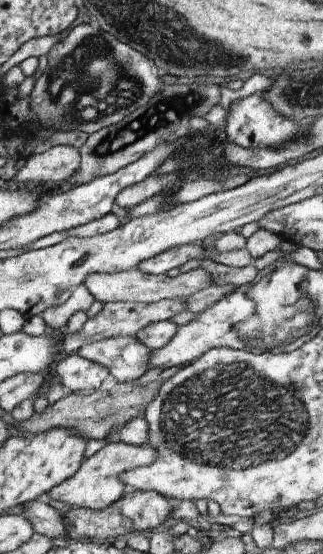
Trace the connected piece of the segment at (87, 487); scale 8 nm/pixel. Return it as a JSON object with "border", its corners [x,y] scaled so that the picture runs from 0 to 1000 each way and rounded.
{"border":[[[341,798],[279,827],[263,825],[226,859],[149,886],[152,897],[195,904],[207,917],[325,919],[381,895],[393,884],[372,866],[372,854],[471,838],[486,825],[486,814],[455,801],[415,805],[381,798]]]}

